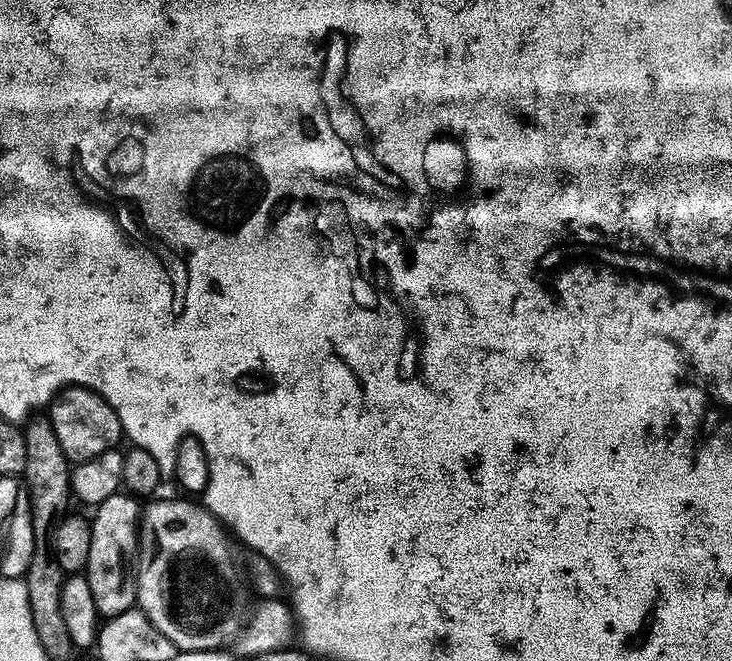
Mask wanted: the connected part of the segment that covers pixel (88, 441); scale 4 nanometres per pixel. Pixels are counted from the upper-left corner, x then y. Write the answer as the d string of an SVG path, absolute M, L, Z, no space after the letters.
M75 386L63 389L52 401L46 412L47 419L52 425L54 434L58 434L58 443L62 445L62 450L68 456L69 461L79 462L82 460L93 460L95 456L100 456L104 452L113 451L117 447L116 444L122 440L124 431L118 422L118 414L114 414L114 410L106 401L102 399L96 392L91 392L88 388L77 388Z

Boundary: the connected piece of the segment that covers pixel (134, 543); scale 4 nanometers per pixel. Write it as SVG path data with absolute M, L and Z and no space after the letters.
M121 490L106 498L106 502L95 505L93 512L96 513L90 516L92 533L86 575L90 594L94 594L94 606L104 618L117 616L136 604L134 561L138 556L142 521L142 504L139 503L135 495Z

